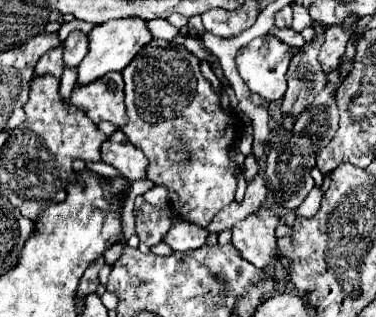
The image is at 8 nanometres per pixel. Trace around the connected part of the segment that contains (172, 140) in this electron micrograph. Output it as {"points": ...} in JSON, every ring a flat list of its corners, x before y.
{"points":[[152,39,132,59,130,67,122,71,126,83,126,111,130,121,120,129,126,133,134,147,144,151,144,155,148,157,147,178,156,184,166,186,170,205,174,207,170,211,160,211,145,202,135,216,135,233,138,233,140,242,146,243,148,247,164,239,164,235,172,227,171,215,206,227,222,207,234,201,234,193,238,187,240,169,236,159,230,155,230,149,236,145,240,135,238,113,222,109,220,93,214,91,210,81,202,77,198,59,194,57,196,55,192,55,184,47,174,47,164,39]]}

